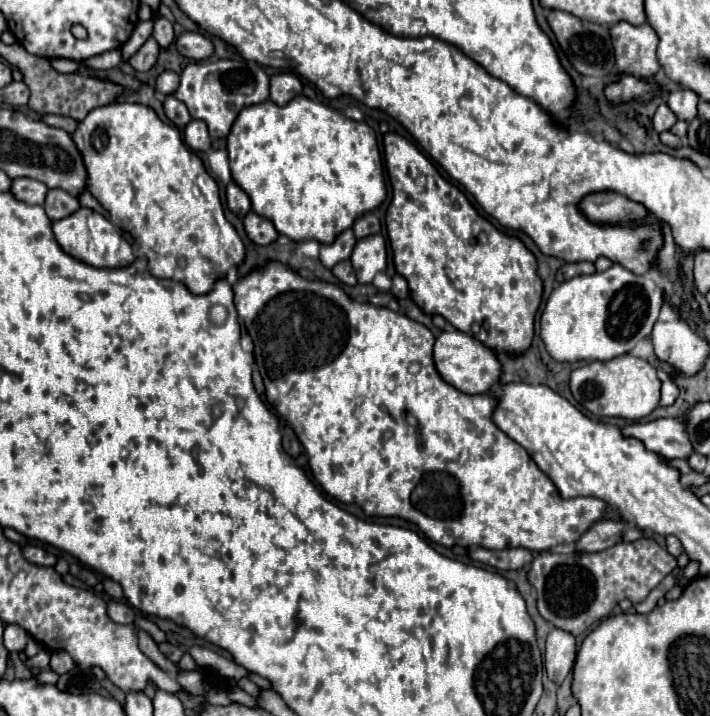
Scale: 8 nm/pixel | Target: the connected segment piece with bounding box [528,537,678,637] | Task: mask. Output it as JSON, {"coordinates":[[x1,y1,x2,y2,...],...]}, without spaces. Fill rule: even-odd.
{"coordinates":[[648,537,634,543,618,543,596,553,542,551,530,563,528,581,536,589,540,615,554,627,578,637,584,635,596,621,608,617,618,601,630,599,634,605,644,601,646,595,676,567,676,557]]}

